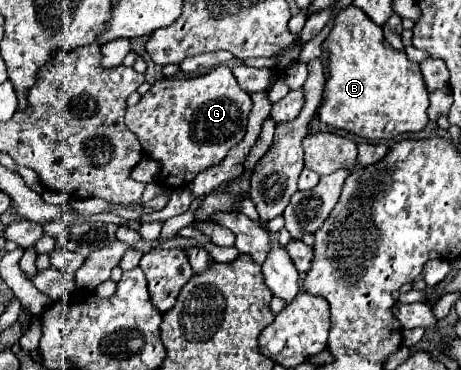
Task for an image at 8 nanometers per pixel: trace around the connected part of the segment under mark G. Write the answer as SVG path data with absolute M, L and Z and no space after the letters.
M218 66L212 72L198 78L162 78L154 82L152 88L140 98L140 102L126 110L126 126L130 132L136 134L144 152L162 164L162 172L156 178L156 182L162 186L186 186L200 172L220 164L228 156L230 148L242 142L250 110L250 94L246 94L238 86L228 66Z

